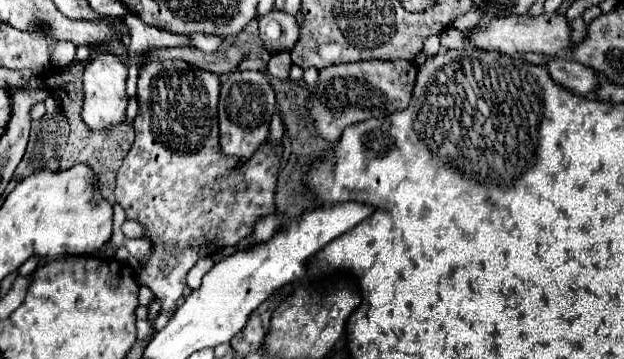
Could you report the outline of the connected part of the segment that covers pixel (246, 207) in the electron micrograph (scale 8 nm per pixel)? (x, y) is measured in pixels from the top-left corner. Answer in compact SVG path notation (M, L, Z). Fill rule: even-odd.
M177 58L177 60L153 60L145 66L139 68L139 80L137 80L137 100L139 100L139 112L137 112L137 118L133 120L133 128L135 128L135 142L131 144L125 160L123 160L123 166L119 168L117 172L117 188L115 188L115 200L125 208L125 214L137 222L141 222L145 228L147 228L147 238L151 240L153 244L153 256L151 260L147 262L147 266L138 272L137 281L139 285L149 286L153 290L153 294L157 298L161 298L161 314L157 316L155 320L155 328L161 330L165 328L165 324L169 322L169 318L175 314L177 306L177 298L183 294L185 290L185 276L187 272L191 270L191 266L201 258L201 256L211 256L215 254L217 250L225 248L225 246L235 246L241 238L249 236L251 230L253 230L253 224L261 218L261 216L267 216L267 214L273 214L275 212L275 202L273 202L273 196L275 196L275 182L277 182L277 170L279 170L279 160L281 160L281 146L279 148L271 148L269 144L261 144L261 148L251 156L251 160L247 160L241 168L235 168L235 158L231 156L229 158L229 168L227 168L227 156L221 154L219 150L219 130L217 130L217 98L219 98L219 76L213 74L213 72L207 72L207 70L201 70L201 68L195 68L191 64L187 64L185 60Z

